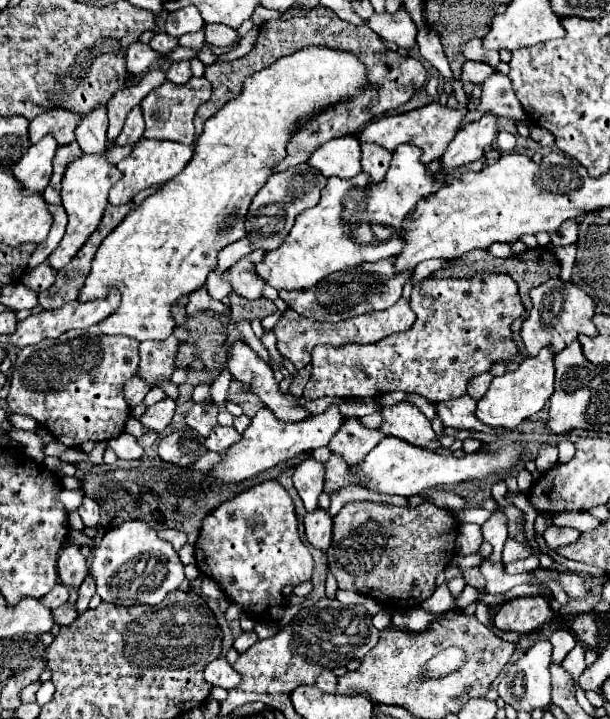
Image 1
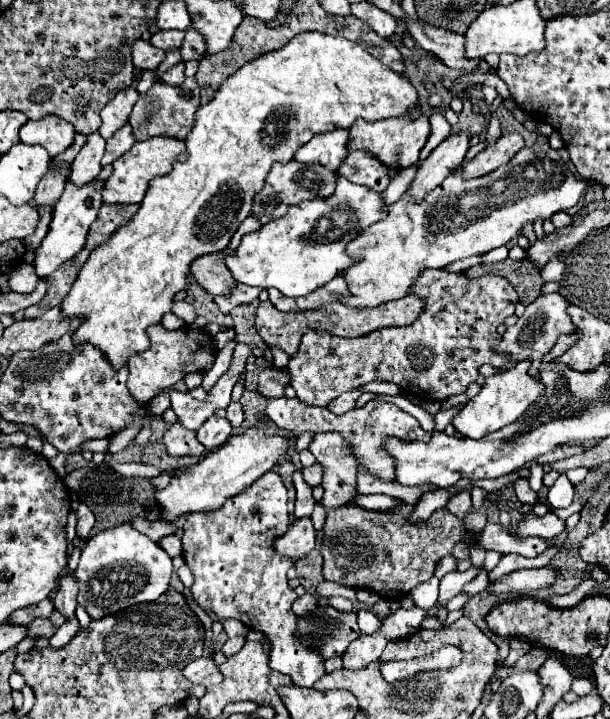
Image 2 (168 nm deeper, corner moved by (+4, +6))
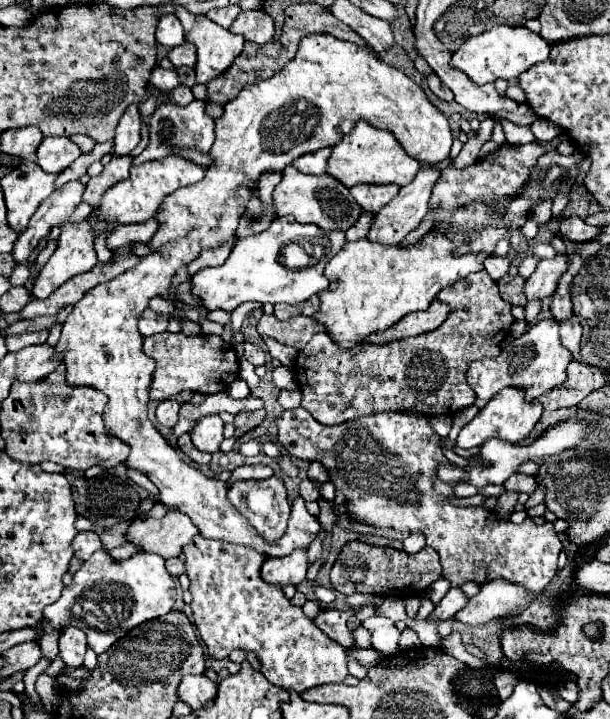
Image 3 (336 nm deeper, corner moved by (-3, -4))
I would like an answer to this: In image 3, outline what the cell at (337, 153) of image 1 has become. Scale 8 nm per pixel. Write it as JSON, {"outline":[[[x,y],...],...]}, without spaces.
{"outline":[[[331,147],[323,149],[323,151],[315,151],[311,155],[303,155],[301,159],[297,159],[293,165],[301,171],[301,173],[311,173],[311,175],[323,175],[327,171],[327,161],[331,157]]]}

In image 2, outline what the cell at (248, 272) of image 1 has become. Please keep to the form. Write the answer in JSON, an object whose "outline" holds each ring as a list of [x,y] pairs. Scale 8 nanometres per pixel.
{"outline":[[[224,250],[220,253],[208,253],[192,261],[192,277],[210,295],[224,295],[236,285],[234,277],[224,265],[226,255],[231,255],[231,252]]]}

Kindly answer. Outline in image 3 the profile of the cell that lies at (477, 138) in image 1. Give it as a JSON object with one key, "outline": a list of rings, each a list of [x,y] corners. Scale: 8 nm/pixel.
{"outline":[[[423,165],[419,169],[417,177],[407,187],[401,187],[399,193],[397,193],[397,197],[375,215],[375,221],[373,221],[371,231],[367,233],[367,237],[375,239],[379,243],[387,243],[387,245],[401,243],[405,239],[405,235],[411,233],[421,223],[421,219],[425,217],[425,213],[429,211],[429,201],[431,201],[431,195],[433,195],[433,187],[435,187],[435,183],[439,181],[441,175],[443,175],[443,171],[439,167]]]}

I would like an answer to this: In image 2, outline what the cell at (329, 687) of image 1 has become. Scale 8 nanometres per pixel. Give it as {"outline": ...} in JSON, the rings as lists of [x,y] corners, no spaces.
{"outline":[[[268,471],[264,477],[254,481],[248,489],[242,493],[228,497],[226,503],[210,513],[192,513],[186,517],[184,523],[184,535],[182,535],[182,557],[184,563],[190,567],[194,575],[194,583],[190,587],[194,601],[206,611],[214,613],[218,621],[226,619],[238,619],[246,627],[254,631],[262,631],[270,643],[270,667],[278,673],[290,675],[292,683],[298,687],[312,687],[326,671],[324,671],[324,657],[318,653],[318,649],[302,643],[296,637],[296,613],[292,611],[292,603],[298,599],[296,591],[288,587],[286,571],[294,567],[294,561],[280,557],[274,551],[274,541],[282,537],[290,527],[290,515],[288,515],[288,497],[286,487],[278,473]]]}

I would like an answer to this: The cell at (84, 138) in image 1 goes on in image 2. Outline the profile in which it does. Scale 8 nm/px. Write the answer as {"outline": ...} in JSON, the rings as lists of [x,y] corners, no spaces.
{"outline":[[[98,133],[88,135],[88,143],[70,165],[68,181],[78,185],[86,185],[88,181],[94,181],[96,175],[100,173],[100,159],[104,155],[104,147],[106,147],[106,141]]]}

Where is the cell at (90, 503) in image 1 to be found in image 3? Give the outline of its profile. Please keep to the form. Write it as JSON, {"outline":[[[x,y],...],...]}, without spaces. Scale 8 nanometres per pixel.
{"outline":[[[81,531],[73,541],[73,547],[75,547],[75,557],[85,561],[101,547],[101,539],[95,531]]]}

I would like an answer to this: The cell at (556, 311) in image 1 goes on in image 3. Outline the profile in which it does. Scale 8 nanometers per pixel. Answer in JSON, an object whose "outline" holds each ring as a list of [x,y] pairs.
{"outline":[[[543,319],[535,323],[529,331],[525,331],[521,337],[513,339],[507,349],[501,351],[499,357],[483,357],[471,363],[467,369],[467,381],[471,383],[473,391],[477,393],[475,405],[481,409],[485,403],[499,393],[503,387],[523,387],[525,399],[533,401],[535,397],[543,395],[545,391],[561,385],[567,379],[567,365],[571,363],[573,355],[569,349],[561,345],[559,337],[559,321],[557,319]]]}

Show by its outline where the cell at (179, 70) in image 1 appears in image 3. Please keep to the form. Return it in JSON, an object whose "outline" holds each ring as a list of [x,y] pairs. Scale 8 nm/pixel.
{"outline":[[[179,85],[179,87],[175,87],[171,91],[171,101],[177,103],[177,105],[189,105],[193,99],[195,97],[193,97],[193,93],[191,93],[191,89],[187,85]]]}

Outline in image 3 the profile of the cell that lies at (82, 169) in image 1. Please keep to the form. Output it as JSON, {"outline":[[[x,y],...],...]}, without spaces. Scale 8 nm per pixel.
{"outline":[[[87,217],[81,223],[69,223],[69,221],[65,221],[61,225],[61,235],[57,239],[57,249],[53,251],[53,255],[47,261],[47,265],[41,269],[39,279],[33,285],[33,295],[35,297],[45,299],[47,295],[51,295],[51,291],[55,291],[67,279],[75,277],[79,273],[91,271],[97,265],[97,253],[95,253],[95,247],[93,247],[93,225],[95,225],[93,217]]]}

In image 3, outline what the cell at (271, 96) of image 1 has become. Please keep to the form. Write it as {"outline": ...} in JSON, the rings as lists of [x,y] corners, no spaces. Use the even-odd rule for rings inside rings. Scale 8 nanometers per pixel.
{"outline":[[[321,33],[303,37],[297,55],[279,73],[275,73],[269,79],[263,79],[261,83],[243,87],[241,93],[223,107],[223,115],[215,119],[217,139],[209,151],[213,163],[207,167],[205,177],[199,183],[177,189],[161,201],[155,213],[155,221],[159,227],[149,241],[153,249],[151,255],[139,257],[139,263],[133,269],[127,269],[115,279],[99,283],[97,287],[87,291],[87,295],[83,295],[83,299],[67,315],[61,327],[61,339],[55,345],[57,347],[55,357],[65,363],[67,379],[71,385],[89,385],[103,391],[109,397],[103,417],[105,425],[109,427],[111,435],[131,445],[127,467],[143,471],[155,483],[155,487],[159,489],[159,501],[163,501],[171,509],[187,513],[191,521],[199,527],[199,533],[203,537],[249,545],[255,547],[257,551],[263,551],[267,557],[285,557],[297,547],[307,547],[315,539],[315,533],[319,533],[321,525],[317,517],[307,511],[305,499],[297,497],[291,505],[291,517],[285,535],[275,545],[269,545],[253,531],[253,527],[249,527],[249,521],[227,501],[227,485],[223,481],[207,477],[179,459],[175,449],[161,437],[161,433],[147,419],[149,383],[155,369],[155,359],[143,353],[143,335],[139,333],[137,323],[141,319],[141,313],[149,307],[149,301],[169,291],[171,281],[177,275],[177,269],[195,261],[203,249],[223,247],[227,241],[237,237],[239,219],[247,209],[247,201],[251,201],[253,195],[257,193],[257,185],[265,171],[283,171],[287,165],[293,165],[293,161],[299,159],[301,155],[341,143],[341,139],[353,131],[359,119],[365,119],[375,129],[393,131],[393,135],[399,139],[405,151],[409,151],[409,155],[419,159],[423,165],[437,165],[445,157],[449,157],[449,149],[453,143],[449,121],[437,107],[429,103],[423,89],[411,77],[383,63],[379,57],[367,53],[355,43],[341,41]],[[243,181],[251,181],[253,189],[247,189]]]}

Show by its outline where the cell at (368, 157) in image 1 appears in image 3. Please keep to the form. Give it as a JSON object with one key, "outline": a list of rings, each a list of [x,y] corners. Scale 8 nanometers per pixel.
{"outline":[[[359,183],[349,189],[355,201],[363,207],[363,211],[377,213],[381,207],[385,207],[399,191],[395,185],[375,185],[375,183]]]}

